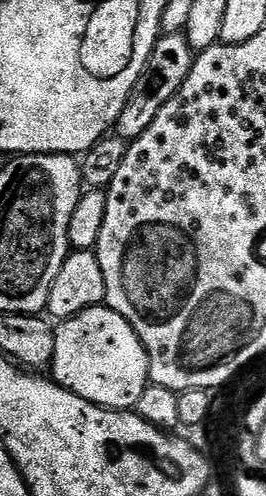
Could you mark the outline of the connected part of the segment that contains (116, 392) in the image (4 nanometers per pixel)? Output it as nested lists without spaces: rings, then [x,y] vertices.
[[[93,307],[57,324],[52,378],[61,387],[67,387],[98,407],[129,411],[137,408],[149,377],[150,358],[146,356],[140,337],[111,307]]]

